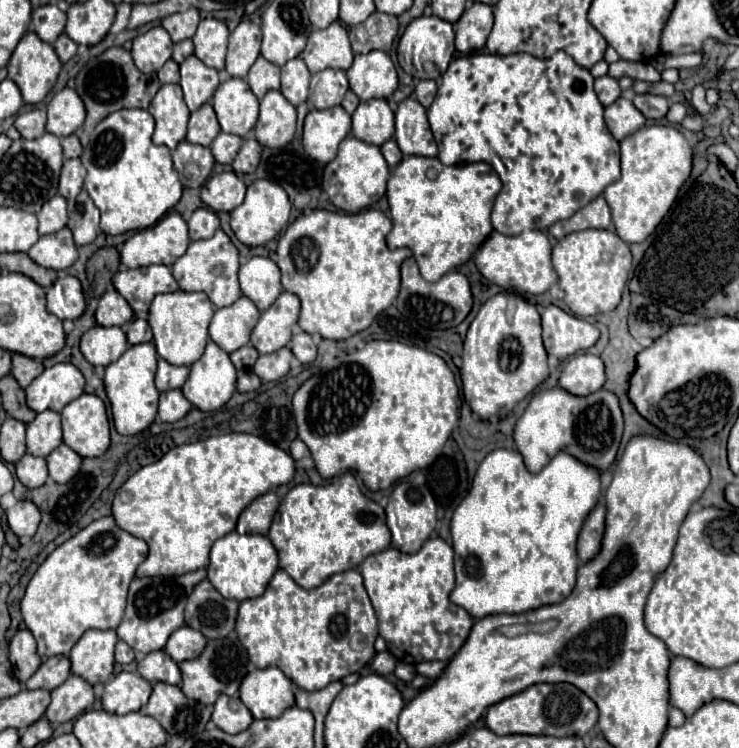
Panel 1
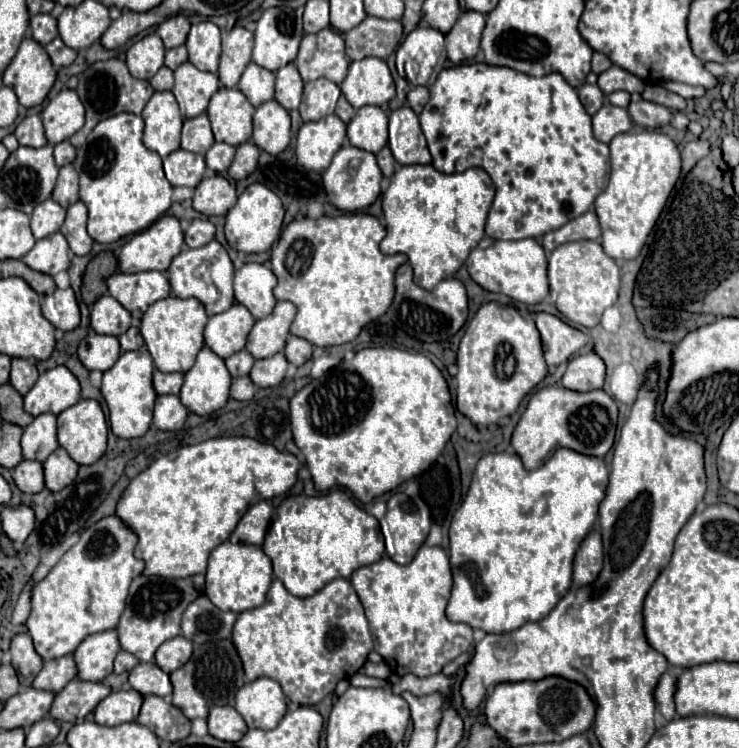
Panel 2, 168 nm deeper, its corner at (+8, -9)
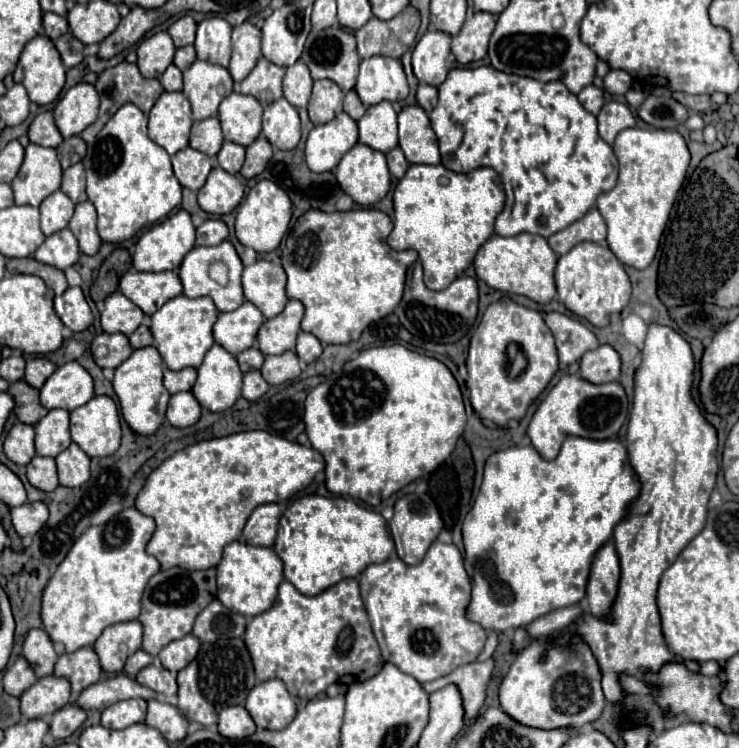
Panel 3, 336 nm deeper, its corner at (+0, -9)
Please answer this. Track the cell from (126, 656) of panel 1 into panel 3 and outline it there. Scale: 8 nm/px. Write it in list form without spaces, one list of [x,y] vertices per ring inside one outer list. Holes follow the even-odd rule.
[[[138,650],[136,654],[132,654],[128,660],[126,660],[126,666],[124,666],[124,672],[128,676],[136,676],[142,668],[146,668],[148,664],[152,664],[152,656],[146,654],[144,650]]]

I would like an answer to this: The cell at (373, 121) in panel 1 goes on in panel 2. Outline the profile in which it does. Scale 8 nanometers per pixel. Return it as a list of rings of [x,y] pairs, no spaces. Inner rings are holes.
[[[362,106],[348,124],[352,146],[378,152],[388,144],[388,116],[380,106]]]

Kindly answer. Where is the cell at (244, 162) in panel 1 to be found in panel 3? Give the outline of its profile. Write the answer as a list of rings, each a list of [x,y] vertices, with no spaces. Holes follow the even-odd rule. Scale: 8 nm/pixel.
[[[258,136],[248,148],[246,148],[246,162],[240,170],[244,178],[254,178],[260,172],[264,172],[266,164],[272,158],[272,146],[264,136]]]

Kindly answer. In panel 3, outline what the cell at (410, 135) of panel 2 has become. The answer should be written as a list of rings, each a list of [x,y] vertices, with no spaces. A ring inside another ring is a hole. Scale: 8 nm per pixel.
[[[418,104],[402,108],[402,112],[398,114],[398,130],[400,130],[400,148],[410,164],[440,164],[436,134],[430,128],[428,114]]]

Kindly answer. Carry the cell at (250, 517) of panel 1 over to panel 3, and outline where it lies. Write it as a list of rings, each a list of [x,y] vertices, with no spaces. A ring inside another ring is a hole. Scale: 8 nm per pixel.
[[[278,504],[258,506],[252,512],[252,516],[248,518],[240,540],[246,544],[254,544],[254,546],[272,546],[274,538],[276,538],[280,514],[282,512],[280,512]]]

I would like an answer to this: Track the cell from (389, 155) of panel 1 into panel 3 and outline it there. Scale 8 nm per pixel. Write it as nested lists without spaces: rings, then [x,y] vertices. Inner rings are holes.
[[[394,148],[394,150],[390,150],[390,152],[386,154],[386,158],[388,158],[388,168],[390,168],[392,176],[402,178],[402,176],[406,174],[408,166],[410,166],[410,164],[406,162],[406,158],[404,158],[404,152],[402,152],[400,148]]]

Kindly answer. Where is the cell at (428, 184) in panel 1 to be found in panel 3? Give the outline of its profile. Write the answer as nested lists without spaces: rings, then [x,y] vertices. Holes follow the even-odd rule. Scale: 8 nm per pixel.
[[[412,164],[394,190],[394,230],[388,236],[392,250],[416,250],[424,266],[424,282],[430,290],[444,290],[460,272],[474,260],[478,248],[494,234],[494,220],[504,206],[504,190],[498,174],[492,168],[476,168],[468,174],[458,174],[442,164]]]

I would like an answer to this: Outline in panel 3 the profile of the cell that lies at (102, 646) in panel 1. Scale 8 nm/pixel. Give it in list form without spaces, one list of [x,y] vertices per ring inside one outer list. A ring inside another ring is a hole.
[[[136,620],[108,626],[94,642],[94,652],[100,658],[100,668],[106,674],[118,674],[130,654],[142,646],[142,626]]]

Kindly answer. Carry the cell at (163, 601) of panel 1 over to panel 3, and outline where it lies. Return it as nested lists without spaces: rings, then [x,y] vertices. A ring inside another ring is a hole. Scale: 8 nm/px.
[[[170,568],[160,570],[148,580],[148,586],[144,590],[144,596],[140,600],[140,616],[138,622],[144,628],[142,636],[142,650],[146,650],[150,656],[158,656],[158,652],[170,644],[172,640],[184,638],[190,634],[194,618],[216,598],[216,570],[202,570],[202,572],[190,572],[184,568]]]

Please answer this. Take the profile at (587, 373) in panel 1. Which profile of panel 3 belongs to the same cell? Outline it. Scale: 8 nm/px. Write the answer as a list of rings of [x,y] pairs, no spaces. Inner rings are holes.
[[[608,344],[586,352],[580,360],[580,376],[594,384],[606,384],[618,380],[620,376],[618,352]]]

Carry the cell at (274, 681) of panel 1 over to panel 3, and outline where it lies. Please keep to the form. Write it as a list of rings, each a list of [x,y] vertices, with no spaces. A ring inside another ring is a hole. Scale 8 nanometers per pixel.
[[[278,678],[256,684],[246,698],[246,710],[258,728],[268,730],[282,730],[296,716],[296,704]]]

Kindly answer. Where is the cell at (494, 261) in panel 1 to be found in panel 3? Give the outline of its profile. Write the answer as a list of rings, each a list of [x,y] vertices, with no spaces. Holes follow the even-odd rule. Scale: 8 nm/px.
[[[524,232],[512,238],[504,238],[492,234],[488,242],[478,250],[474,258],[474,268],[476,276],[494,290],[522,294],[538,304],[546,304],[556,296],[556,284],[554,284],[556,260],[558,260],[556,254],[542,236],[532,236]]]

